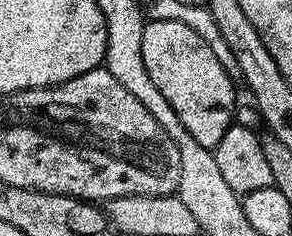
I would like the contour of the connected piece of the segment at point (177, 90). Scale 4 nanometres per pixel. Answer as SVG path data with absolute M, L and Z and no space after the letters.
M150 20L144 26L144 38L142 39L142 54L144 56L144 70L148 72L148 78L164 94L168 106L176 110L176 118L184 122L188 134L200 142L200 146L213 149L224 138L224 134L236 120L236 103L234 104L234 86L230 82L228 69L221 64L208 42L192 30L192 26L184 26L184 22L175 20Z

